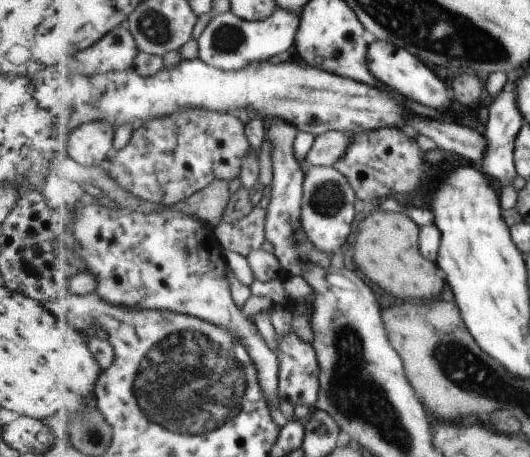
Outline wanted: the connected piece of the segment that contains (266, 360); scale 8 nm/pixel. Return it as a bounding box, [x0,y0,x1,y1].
[74,203,280,405]

